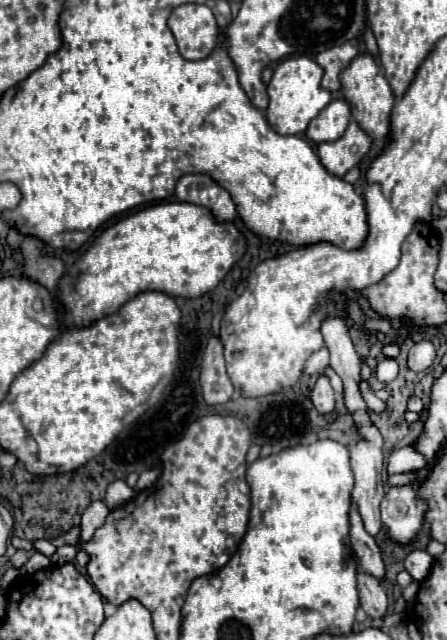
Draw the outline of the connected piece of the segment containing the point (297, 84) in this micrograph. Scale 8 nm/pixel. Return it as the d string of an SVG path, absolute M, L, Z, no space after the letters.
M290 56L276 66L274 76L268 84L270 104L266 108L266 120L274 132L302 134L308 122L316 118L318 112L332 100L330 92L320 88L320 78L322 78L320 66L316 66L316 62L308 56Z

